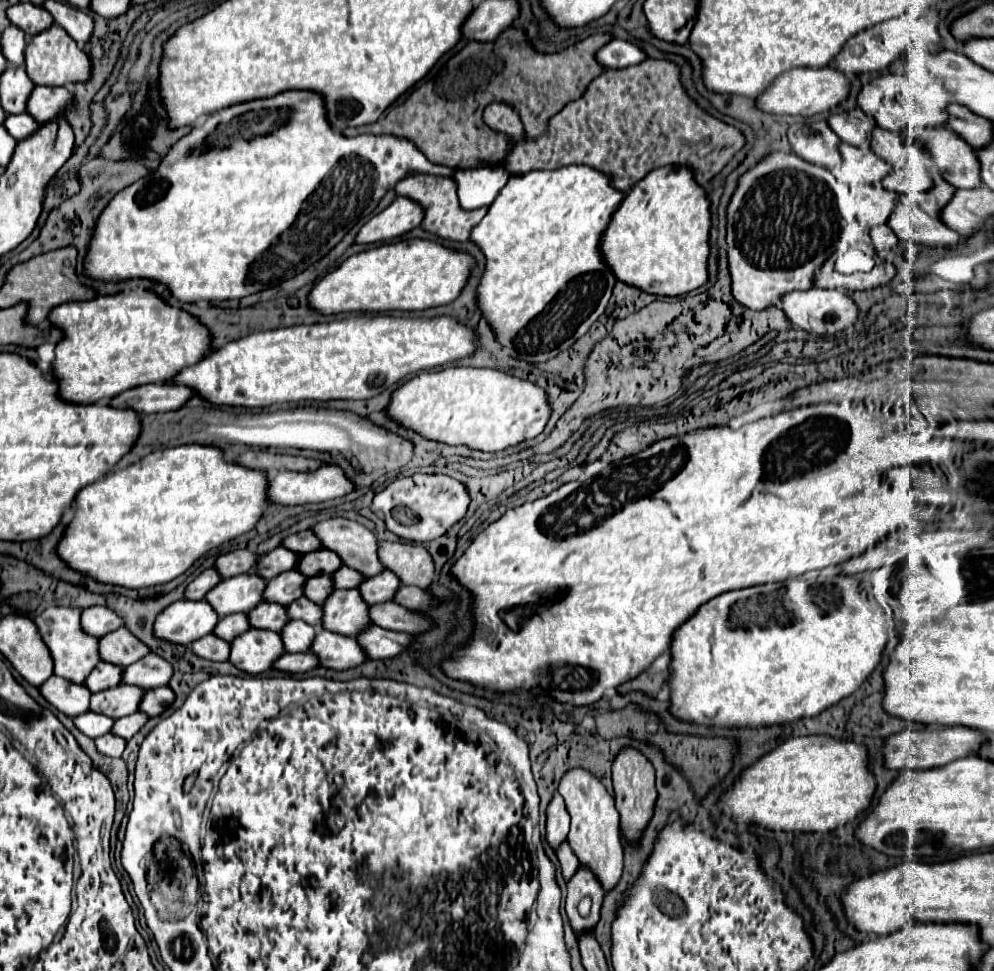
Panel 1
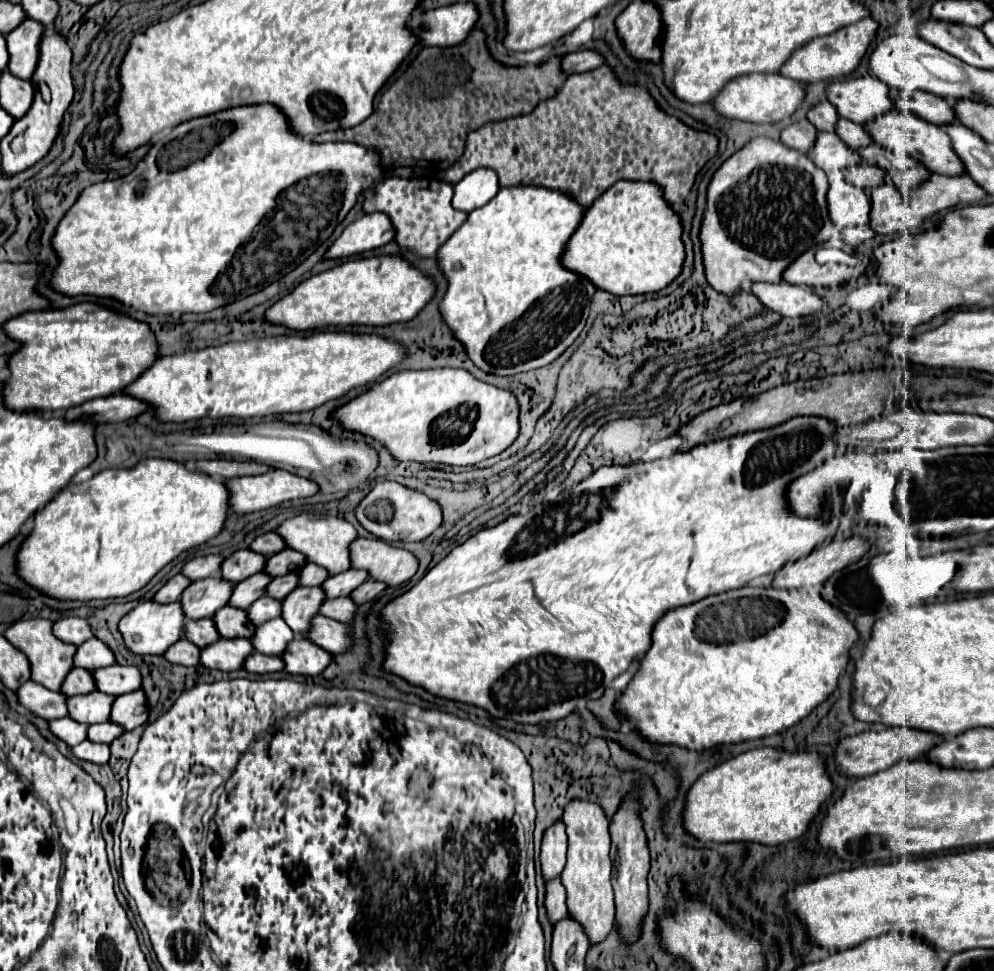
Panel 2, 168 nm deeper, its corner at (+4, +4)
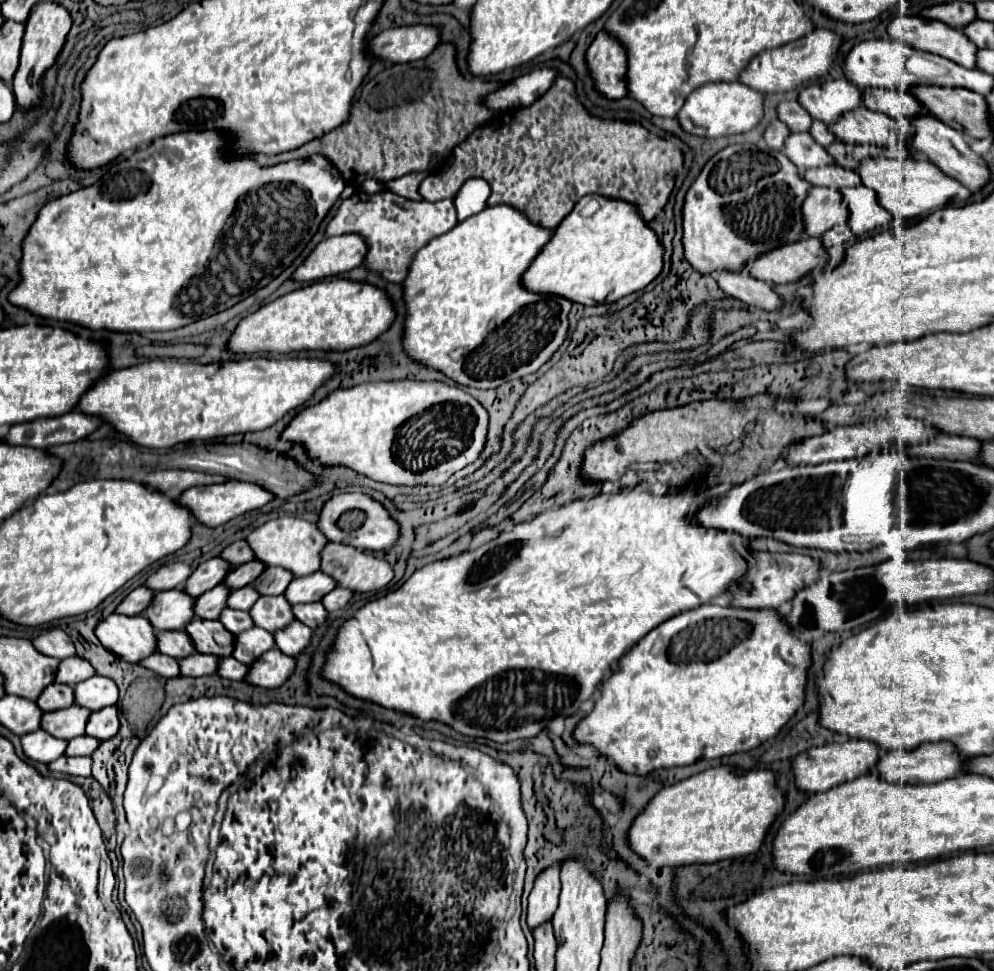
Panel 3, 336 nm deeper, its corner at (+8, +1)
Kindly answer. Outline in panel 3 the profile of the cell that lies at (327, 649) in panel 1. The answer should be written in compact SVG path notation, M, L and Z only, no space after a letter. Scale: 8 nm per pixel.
M270 649L248 667L248 677L244 677L244 681L264 689L276 689L294 671L294 665L296 665L294 657L288 657L278 649Z

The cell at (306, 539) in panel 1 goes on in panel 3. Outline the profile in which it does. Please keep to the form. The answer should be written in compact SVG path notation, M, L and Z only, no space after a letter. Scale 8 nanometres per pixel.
M234 541L220 553L220 557L224 561L228 561L232 567L238 567L238 565L244 565L244 563L252 561L254 555L252 555L250 547L246 545L246 541Z

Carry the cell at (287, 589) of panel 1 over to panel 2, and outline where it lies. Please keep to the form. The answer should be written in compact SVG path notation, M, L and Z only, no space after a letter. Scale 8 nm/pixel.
M260 572L254 574L252 578L246 578L244 582L238 582L234 586L234 594L230 598L230 606L234 608L248 608L252 602L256 602L256 598L266 596L264 594L264 586L268 586L272 578L268 578L268 574Z

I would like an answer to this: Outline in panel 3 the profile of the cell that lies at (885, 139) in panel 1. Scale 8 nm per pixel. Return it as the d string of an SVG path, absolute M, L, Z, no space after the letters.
M812 121L812 129L810 129L808 133L810 133L812 139L814 139L816 143L820 143L822 147L828 147L828 145L832 145L832 143L836 141L836 137L828 131L828 125L824 125L822 121Z

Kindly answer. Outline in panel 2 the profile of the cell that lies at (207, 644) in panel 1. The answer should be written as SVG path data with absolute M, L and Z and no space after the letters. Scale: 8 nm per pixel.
M180 638L180 642L172 644L166 650L164 658L174 664L198 666L200 664L200 648L196 648L196 644L192 644L192 642L188 642L188 638Z

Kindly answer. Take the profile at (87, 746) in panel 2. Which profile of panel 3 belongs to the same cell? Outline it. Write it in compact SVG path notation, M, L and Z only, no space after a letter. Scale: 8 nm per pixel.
M60 757L54 763L48 765L50 771L58 771L58 773L66 773L66 775L80 775L80 777L88 777L90 769L92 769L92 759L90 757Z

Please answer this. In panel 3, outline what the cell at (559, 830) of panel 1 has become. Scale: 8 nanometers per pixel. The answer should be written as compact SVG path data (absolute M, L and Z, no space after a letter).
M550 867L542 871L534 883L534 889L528 897L528 917L526 923L530 931L538 925L544 925L552 919L554 911L558 909L558 895L560 895L560 867Z

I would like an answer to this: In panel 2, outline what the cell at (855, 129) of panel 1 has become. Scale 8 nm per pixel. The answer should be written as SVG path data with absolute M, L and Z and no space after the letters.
M828 100L816 104L806 118L822 132L836 132L836 122L840 120L840 116L836 114L836 106L832 106Z

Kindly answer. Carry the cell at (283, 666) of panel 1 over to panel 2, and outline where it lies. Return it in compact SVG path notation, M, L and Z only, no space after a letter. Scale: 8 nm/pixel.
M250 654L250 658L244 662L244 668L254 674L268 674L268 672L280 672L284 670L284 660L280 656L266 656L266 654Z

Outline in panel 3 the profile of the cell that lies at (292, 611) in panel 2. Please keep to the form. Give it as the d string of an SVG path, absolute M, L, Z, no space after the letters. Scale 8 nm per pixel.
M276 595L276 597L260 597L252 609L250 609L250 617L254 621L256 627L262 627L270 633L276 633L284 627L288 627L294 621L292 615L292 607L290 603L284 599L284 595Z

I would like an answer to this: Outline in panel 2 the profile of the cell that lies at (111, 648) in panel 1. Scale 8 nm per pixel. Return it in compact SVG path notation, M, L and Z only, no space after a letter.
M90 638L88 642L80 644L74 658L74 666L82 666L86 670L98 670L116 664L112 650L108 650L108 646L104 646L104 642L100 642L98 638Z

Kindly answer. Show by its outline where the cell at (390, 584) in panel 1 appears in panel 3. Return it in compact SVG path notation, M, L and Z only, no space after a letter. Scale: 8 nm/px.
M316 571L316 573L310 573L308 577L296 577L294 581L290 581L288 589L284 591L284 597L290 605L316 603L316 601L322 601L322 597L330 593L334 587L336 587L336 581L332 577L328 577L322 571Z

